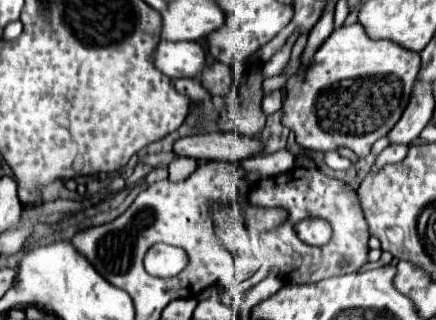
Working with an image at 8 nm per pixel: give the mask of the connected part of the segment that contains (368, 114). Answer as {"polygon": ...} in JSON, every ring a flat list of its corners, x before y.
{"polygon":[[359,23,343,25,325,39,325,43,315,51,309,65,305,69,299,67,299,71,285,83,281,123,295,133,295,143,305,151,327,153,339,147,347,147,357,157,367,157,373,143,379,137,387,135,401,119,401,113,405,111,415,85,419,65,419,53,405,51,391,41,373,41,365,35]]}

